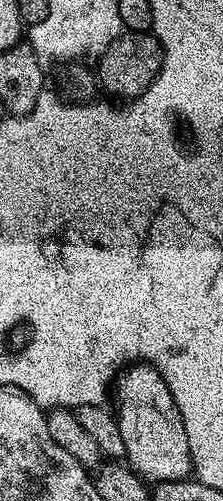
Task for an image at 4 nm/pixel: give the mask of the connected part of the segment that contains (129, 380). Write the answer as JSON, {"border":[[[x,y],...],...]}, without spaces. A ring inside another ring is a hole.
{"border":[[[133,363],[128,366],[120,374],[119,380],[115,385],[115,397],[117,393],[117,409],[115,408],[115,416],[117,419],[117,426],[119,431],[123,435],[123,447],[125,448],[124,460],[127,462],[130,469],[137,474],[138,477],[144,479],[149,483],[156,483],[158,481],[184,481],[193,472],[193,460],[191,459],[191,447],[189,446],[189,440],[187,439],[187,431],[183,427],[183,419],[181,418],[181,412],[179,407],[175,403],[175,399],[171,395],[171,391],[167,387],[164,377],[162,377],[159,370],[153,368],[148,363]]]}

